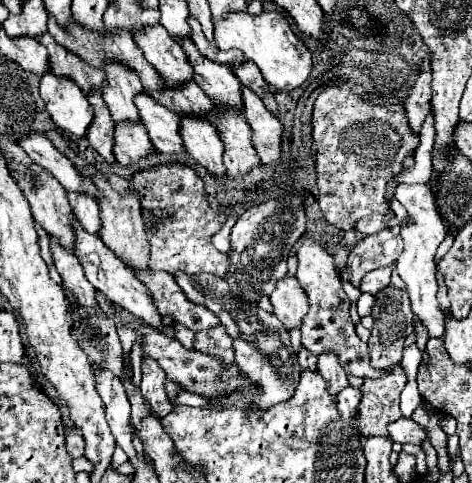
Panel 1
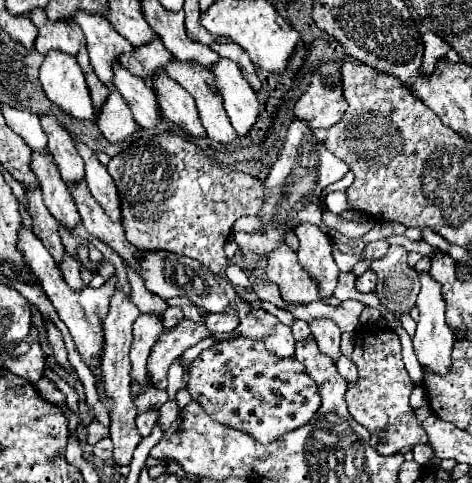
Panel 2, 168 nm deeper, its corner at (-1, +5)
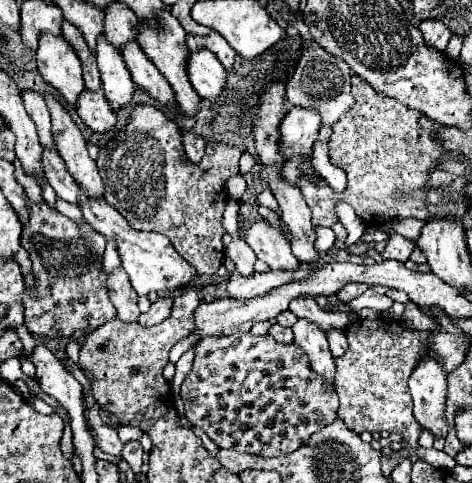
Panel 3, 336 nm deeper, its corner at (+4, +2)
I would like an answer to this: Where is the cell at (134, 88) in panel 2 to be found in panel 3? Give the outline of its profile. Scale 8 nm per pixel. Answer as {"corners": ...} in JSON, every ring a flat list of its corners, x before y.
{"corners":[[104,35,102,39,98,39,96,57,98,57,98,69,100,69,100,79,102,79,102,89,106,99,114,107,128,105,132,101,134,81,122,61,122,55,118,55,118,51,114,51,110,43,106,43]]}

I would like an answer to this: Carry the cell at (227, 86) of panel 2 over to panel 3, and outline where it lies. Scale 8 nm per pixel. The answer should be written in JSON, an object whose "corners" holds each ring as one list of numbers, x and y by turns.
{"corners":[[190,51,186,73,200,97,216,97,226,85,226,69,218,63,212,51]]}

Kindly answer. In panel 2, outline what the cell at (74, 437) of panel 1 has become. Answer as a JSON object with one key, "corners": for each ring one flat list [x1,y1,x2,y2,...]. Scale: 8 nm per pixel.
{"corners":[[91,422,89,426,87,426,87,436,85,436,85,444,89,444,89,446,93,446,97,440,101,440,103,436,109,436,109,428,105,428,101,422]]}

